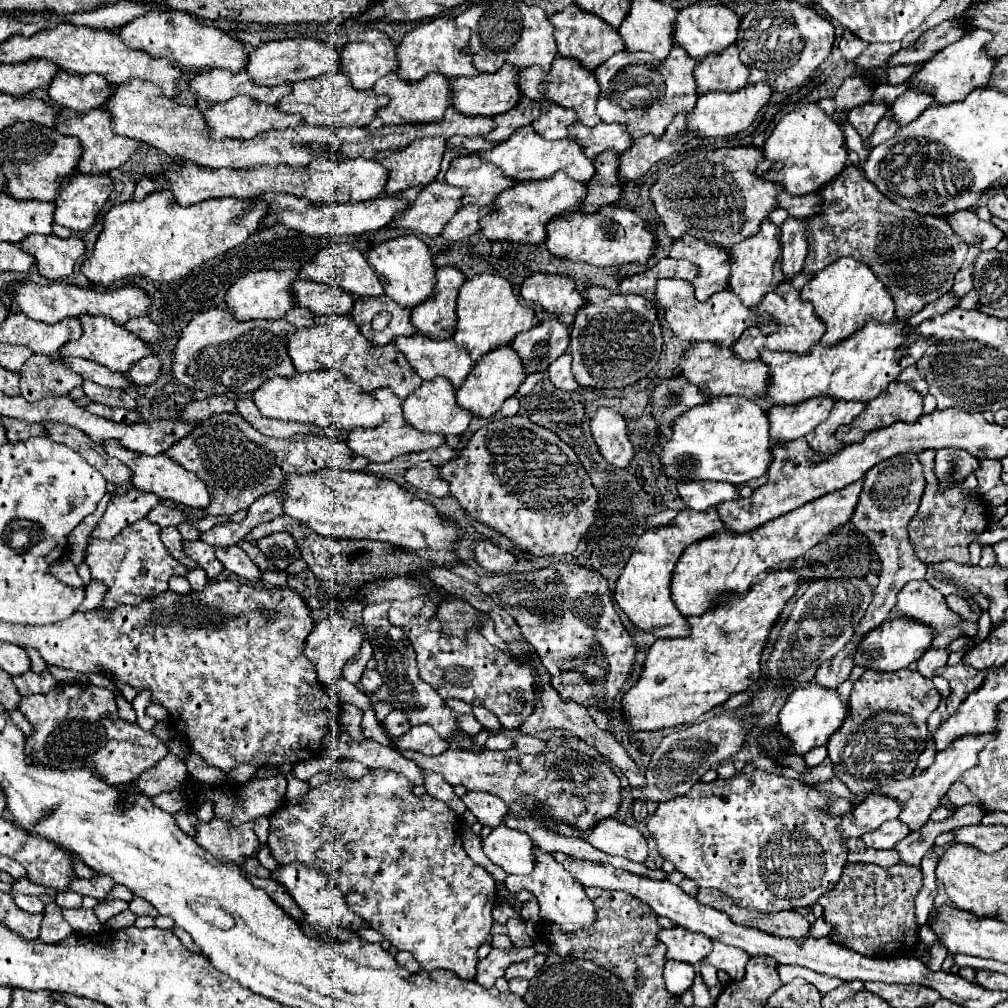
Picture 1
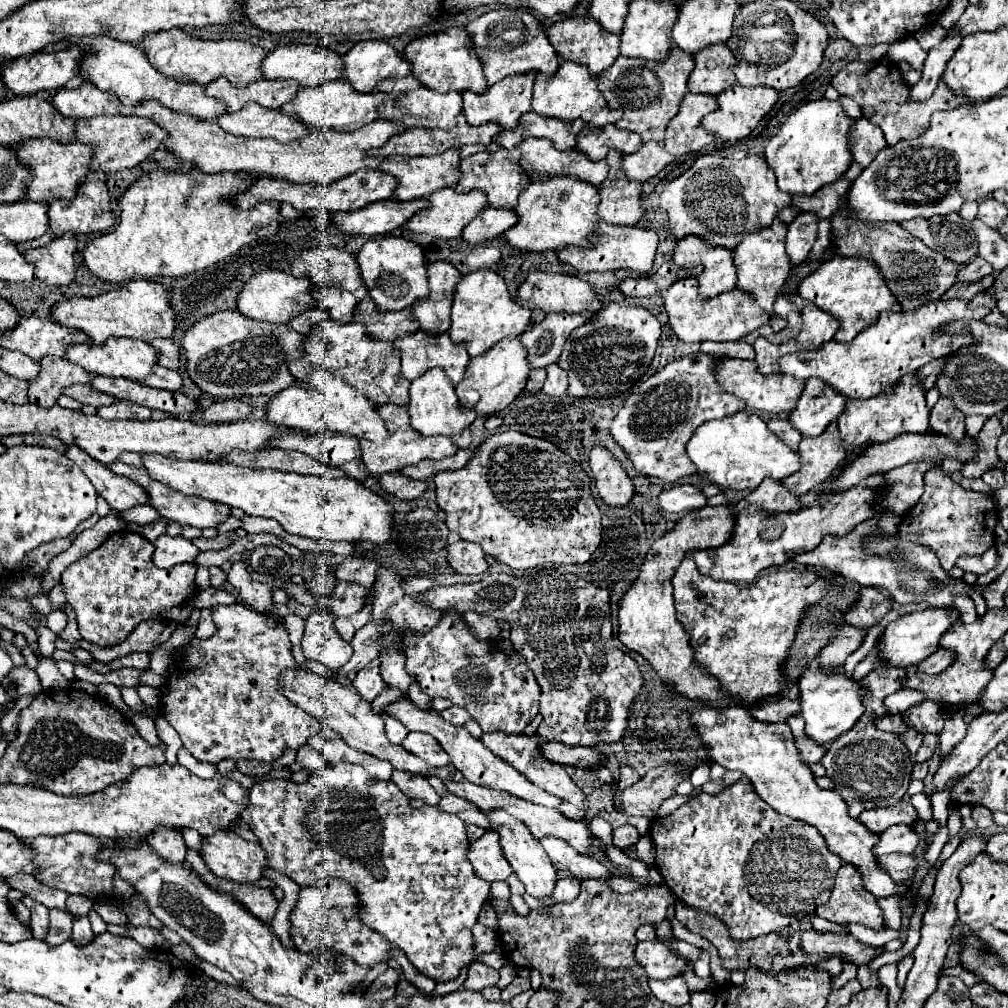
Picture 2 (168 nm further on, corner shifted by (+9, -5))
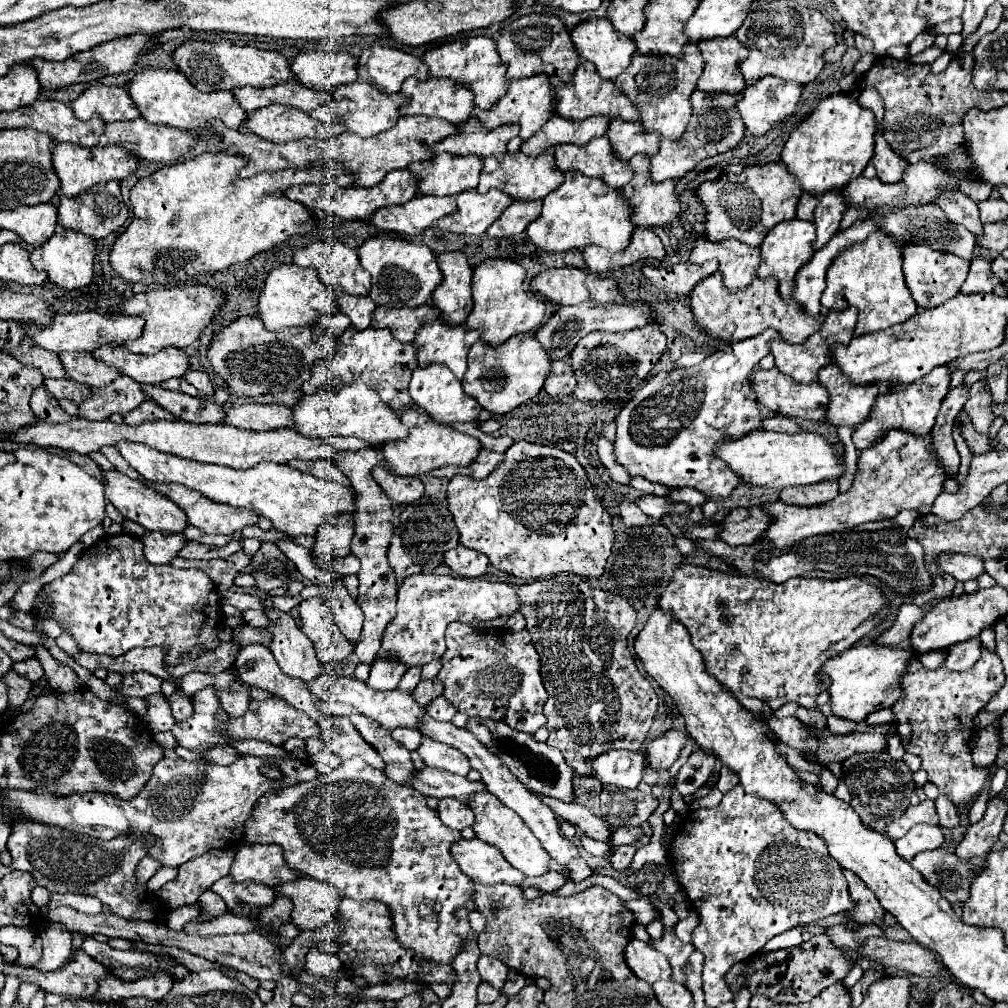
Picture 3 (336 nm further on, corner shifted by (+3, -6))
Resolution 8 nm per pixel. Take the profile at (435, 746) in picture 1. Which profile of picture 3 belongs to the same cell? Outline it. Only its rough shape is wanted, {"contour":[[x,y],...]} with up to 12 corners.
{"contour":[[421,738],[417,754],[427,766],[459,776],[471,770],[467,756],[447,744]]}

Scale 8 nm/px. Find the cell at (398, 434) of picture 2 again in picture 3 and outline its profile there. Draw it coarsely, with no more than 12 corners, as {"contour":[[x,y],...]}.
{"contour":[[425,412],[407,438],[381,446],[397,476],[467,466],[481,442]]}

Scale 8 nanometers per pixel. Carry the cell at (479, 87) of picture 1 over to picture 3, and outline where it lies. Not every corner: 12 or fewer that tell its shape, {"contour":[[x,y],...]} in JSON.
{"contour":[[545,74],[513,80],[489,110],[471,116],[489,130],[519,124],[531,138],[553,116]]}

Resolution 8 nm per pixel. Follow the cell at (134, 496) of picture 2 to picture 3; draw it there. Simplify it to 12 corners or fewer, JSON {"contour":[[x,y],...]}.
{"contour":[[101,470],[107,500],[147,530],[175,534],[185,512],[141,480]]}

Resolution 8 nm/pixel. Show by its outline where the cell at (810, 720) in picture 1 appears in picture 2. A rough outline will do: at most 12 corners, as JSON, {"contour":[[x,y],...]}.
{"contour":[[843,667],[805,669],[799,717],[817,743],[849,731],[863,687]]}

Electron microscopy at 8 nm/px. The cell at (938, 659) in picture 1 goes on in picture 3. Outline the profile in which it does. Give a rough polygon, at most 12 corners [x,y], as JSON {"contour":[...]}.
{"contour":[[979,638],[945,650],[941,668],[967,672],[979,660]]}

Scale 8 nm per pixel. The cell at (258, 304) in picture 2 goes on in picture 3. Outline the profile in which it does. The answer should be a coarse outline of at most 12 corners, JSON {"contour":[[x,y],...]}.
{"contour":[[315,268],[269,272],[259,296],[267,330],[333,314]]}

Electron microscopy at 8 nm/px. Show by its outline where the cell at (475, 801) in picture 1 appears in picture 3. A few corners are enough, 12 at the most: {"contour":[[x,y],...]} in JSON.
{"contour":[[461,800],[439,802],[441,822],[453,830],[473,826],[473,810]]}

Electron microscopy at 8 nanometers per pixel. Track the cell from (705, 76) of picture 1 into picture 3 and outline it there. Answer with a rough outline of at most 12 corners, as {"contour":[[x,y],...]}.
{"contour":[[735,36],[703,40],[699,90],[737,94],[745,48]]}

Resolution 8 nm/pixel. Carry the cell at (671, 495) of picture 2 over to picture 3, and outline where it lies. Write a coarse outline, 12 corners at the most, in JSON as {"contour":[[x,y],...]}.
{"contour":[[643,496],[637,506],[651,518],[685,514],[689,504],[669,496]]}

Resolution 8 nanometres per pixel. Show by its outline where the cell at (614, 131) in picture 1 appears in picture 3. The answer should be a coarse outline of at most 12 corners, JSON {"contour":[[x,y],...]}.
{"contour":[[613,118],[607,128],[613,154],[653,156],[659,134],[639,122]]}

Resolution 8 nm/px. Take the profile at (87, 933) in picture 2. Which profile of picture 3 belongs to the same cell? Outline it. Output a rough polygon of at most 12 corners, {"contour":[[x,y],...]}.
{"contour":[[85,936],[81,948],[127,982],[159,970],[151,952],[119,952]]}

